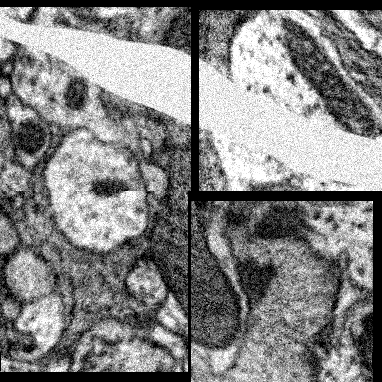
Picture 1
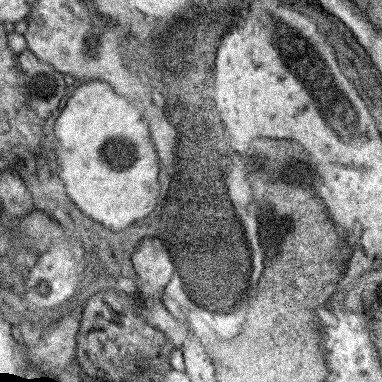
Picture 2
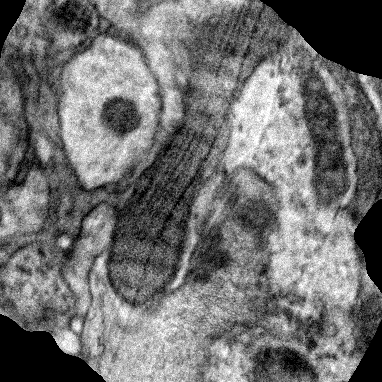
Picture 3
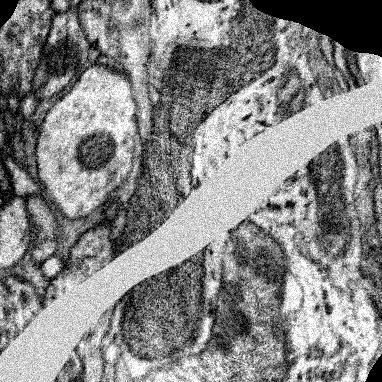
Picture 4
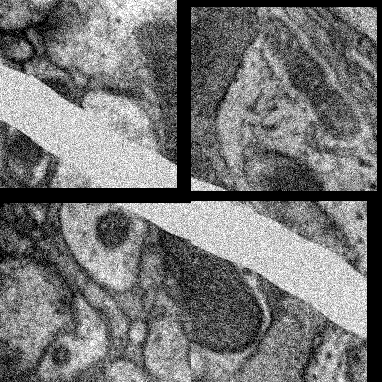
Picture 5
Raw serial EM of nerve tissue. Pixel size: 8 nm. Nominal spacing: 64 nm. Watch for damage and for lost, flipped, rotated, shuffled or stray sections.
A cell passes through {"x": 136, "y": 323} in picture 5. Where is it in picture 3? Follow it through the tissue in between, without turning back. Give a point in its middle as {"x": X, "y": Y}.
{"x": 64, "y": 242}

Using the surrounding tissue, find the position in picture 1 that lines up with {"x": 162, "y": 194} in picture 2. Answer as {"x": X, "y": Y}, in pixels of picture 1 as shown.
{"x": 151, "y": 217}

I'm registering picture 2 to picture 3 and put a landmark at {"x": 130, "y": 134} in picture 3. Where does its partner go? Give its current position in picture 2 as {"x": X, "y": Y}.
{"x": 133, "y": 170}

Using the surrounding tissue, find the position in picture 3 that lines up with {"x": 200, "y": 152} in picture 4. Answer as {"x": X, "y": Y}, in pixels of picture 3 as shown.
{"x": 234, "y": 135}

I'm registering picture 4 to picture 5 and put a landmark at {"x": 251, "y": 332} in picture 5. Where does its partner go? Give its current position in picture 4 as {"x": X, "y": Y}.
{"x": 172, "y": 346}

